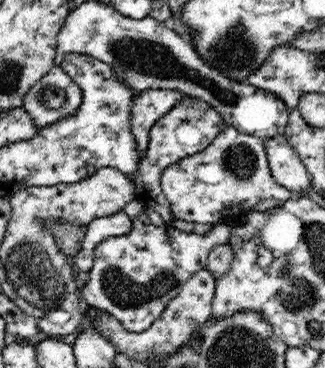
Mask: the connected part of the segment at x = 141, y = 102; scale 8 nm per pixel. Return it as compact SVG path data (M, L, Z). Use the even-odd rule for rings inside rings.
M147 89L138 92L136 97L130 124L132 124L136 148L140 150L140 159L142 159L148 147L152 124L181 103L187 95L178 90Z

